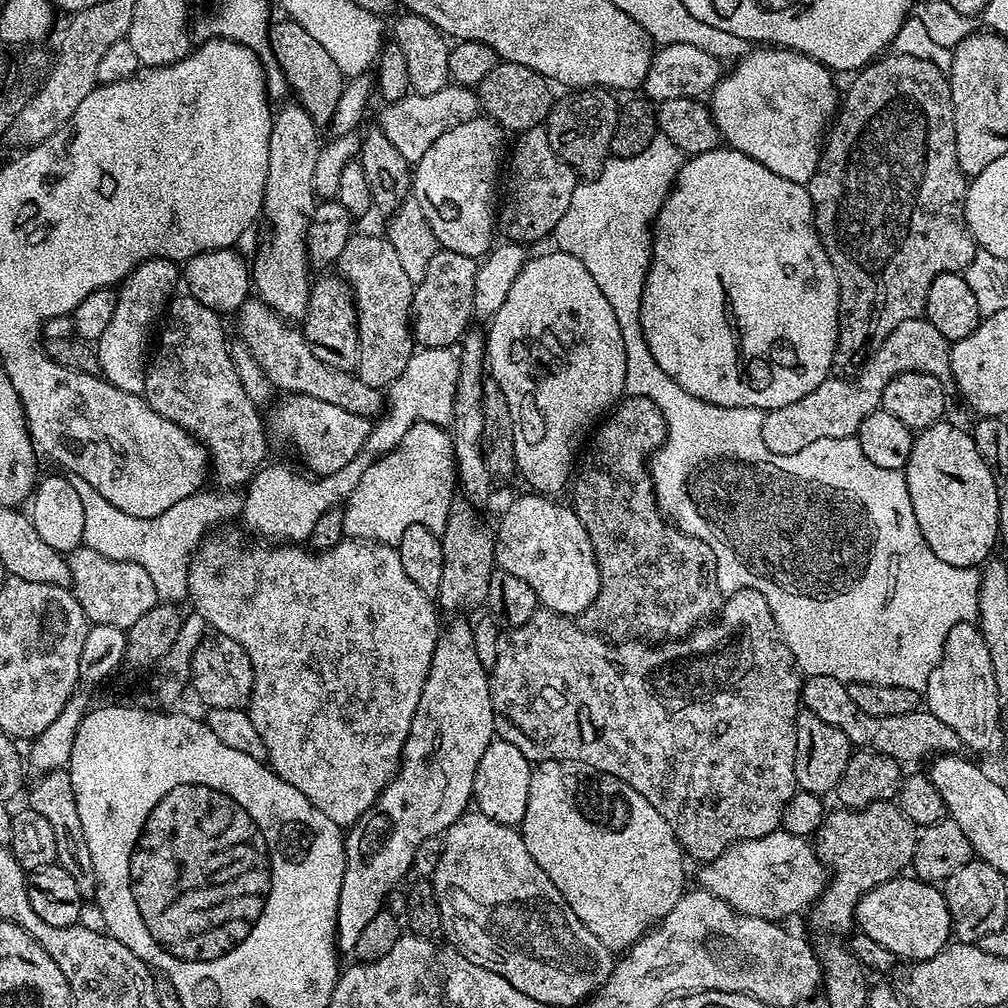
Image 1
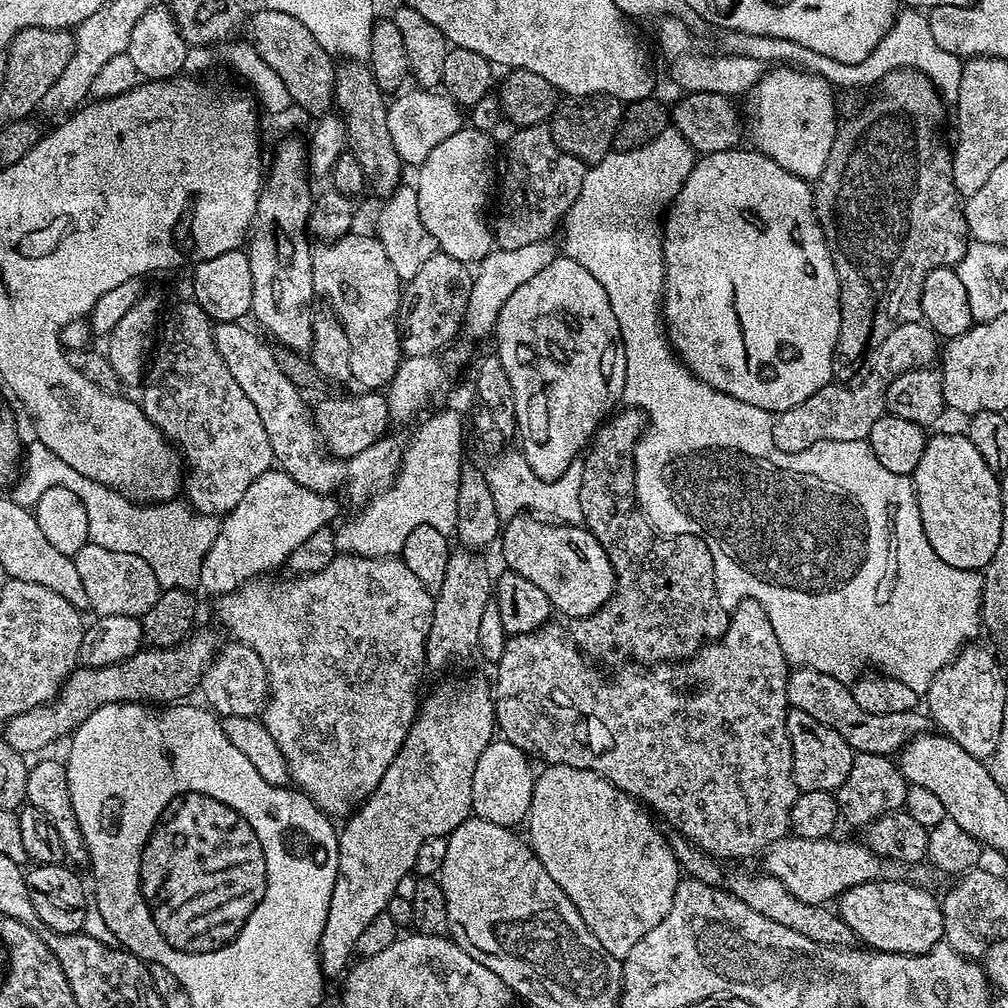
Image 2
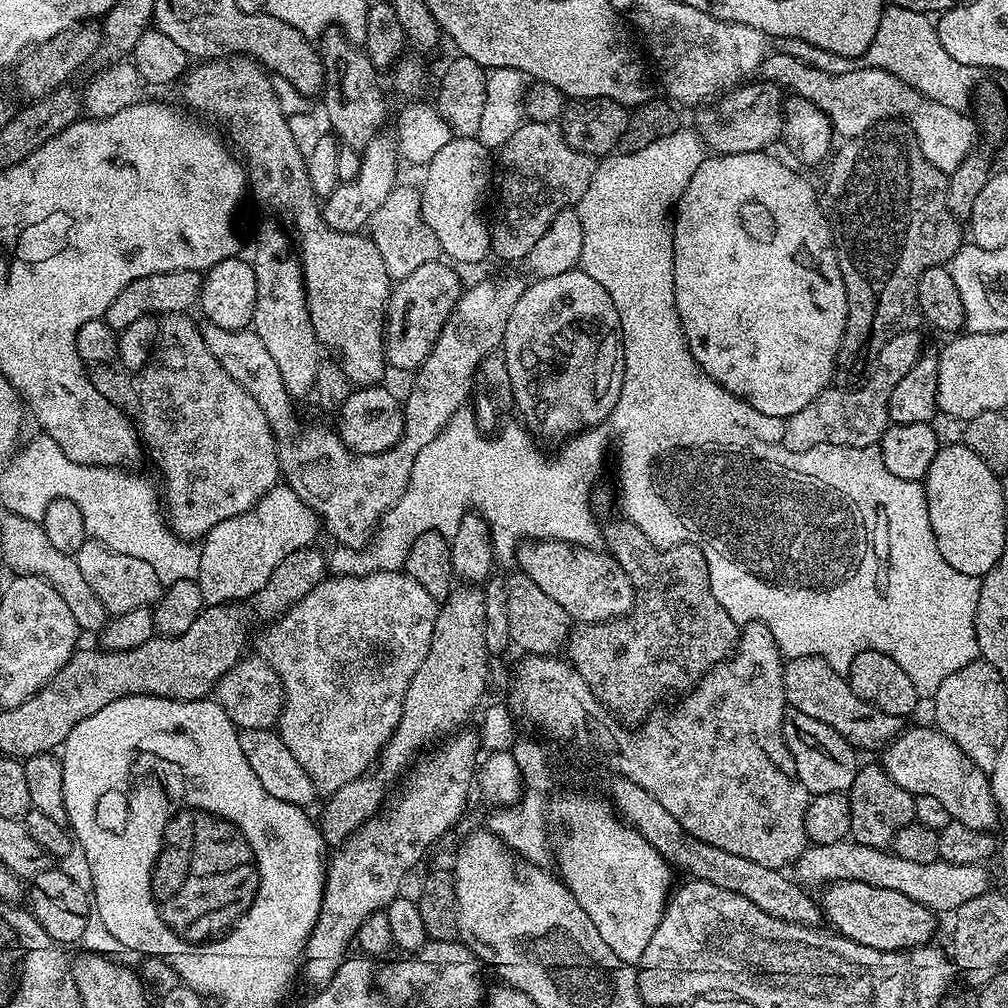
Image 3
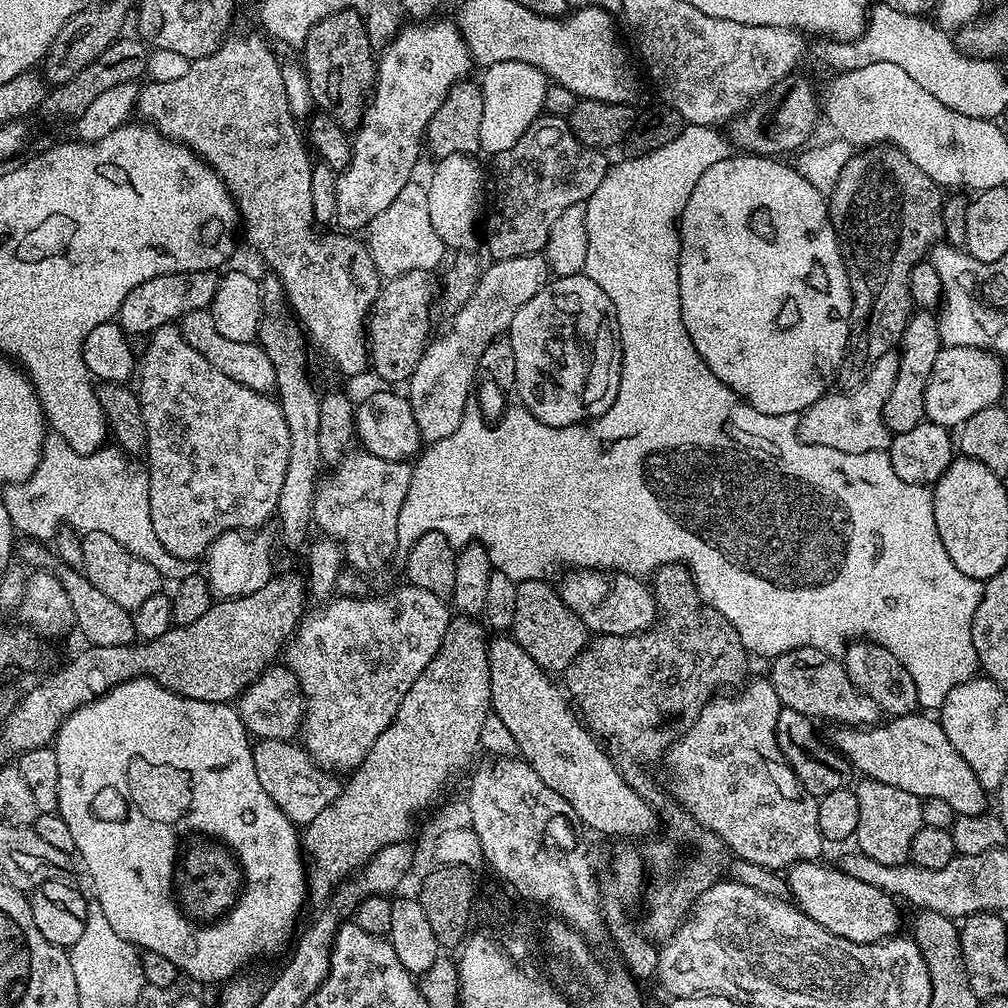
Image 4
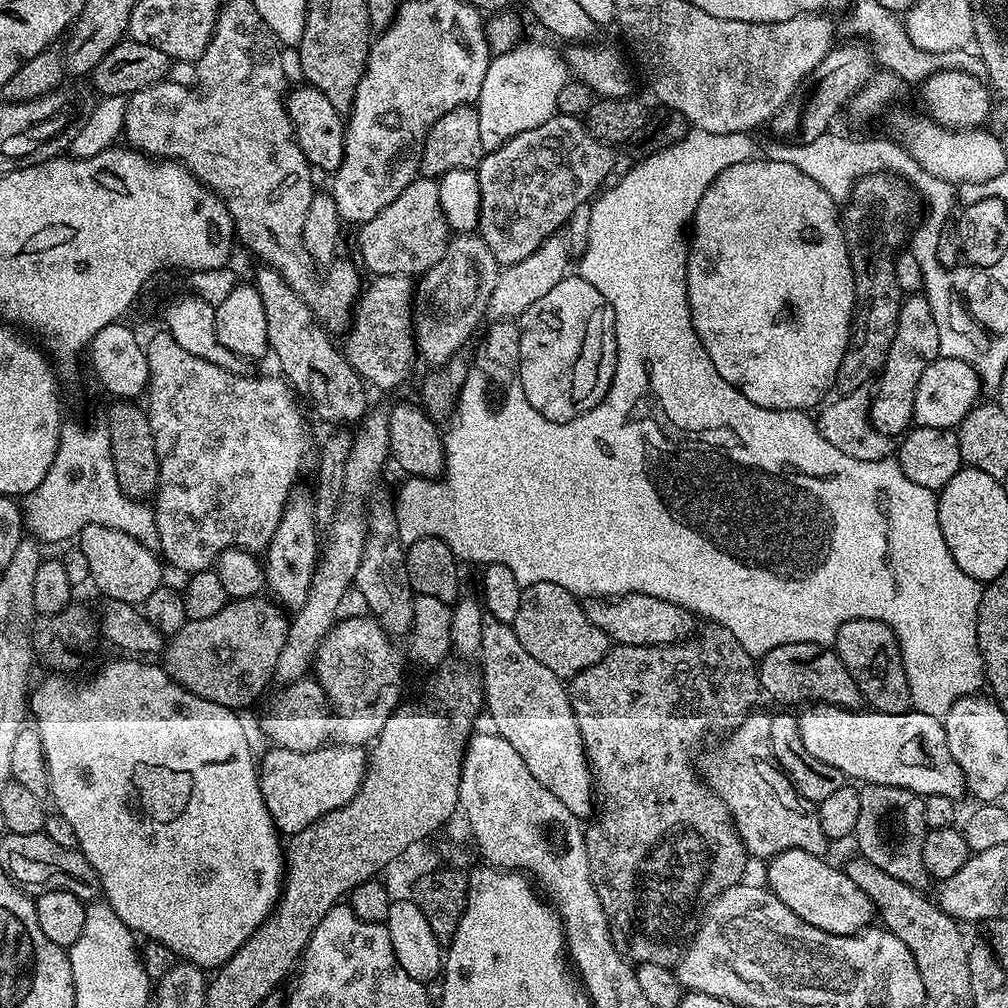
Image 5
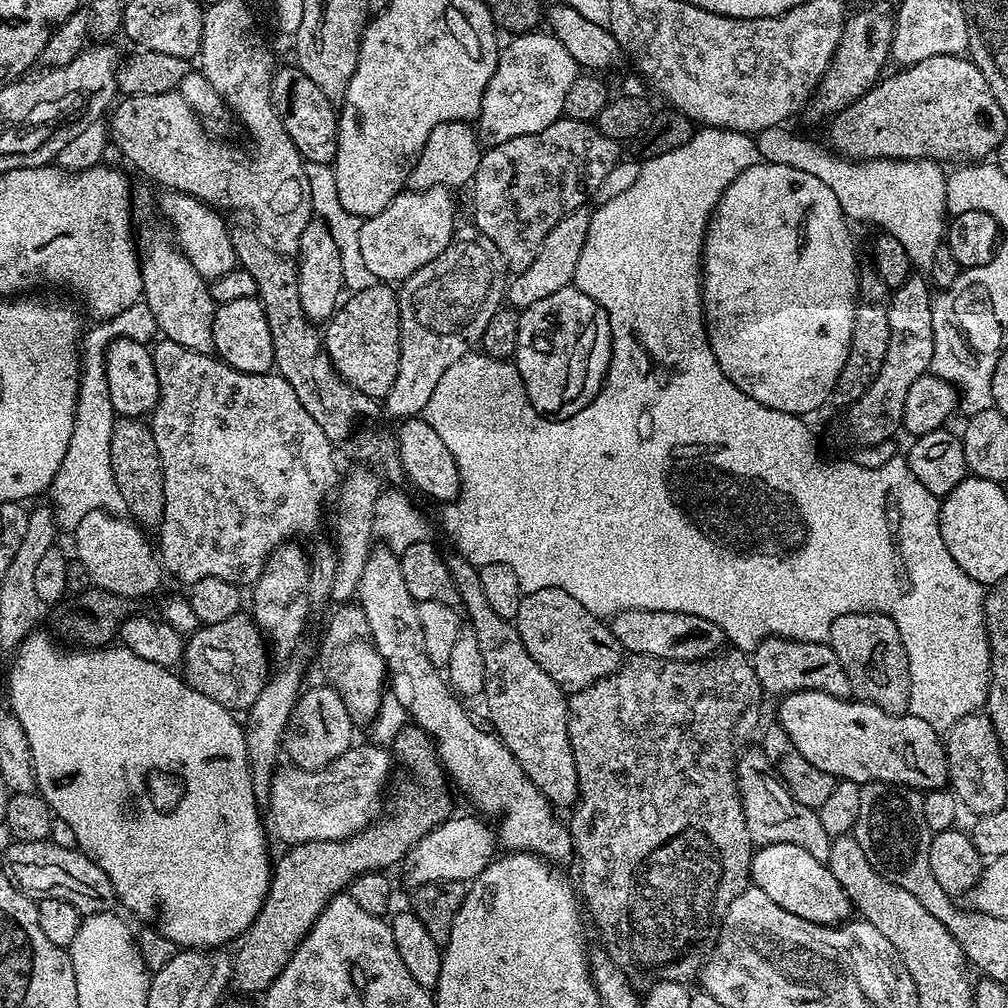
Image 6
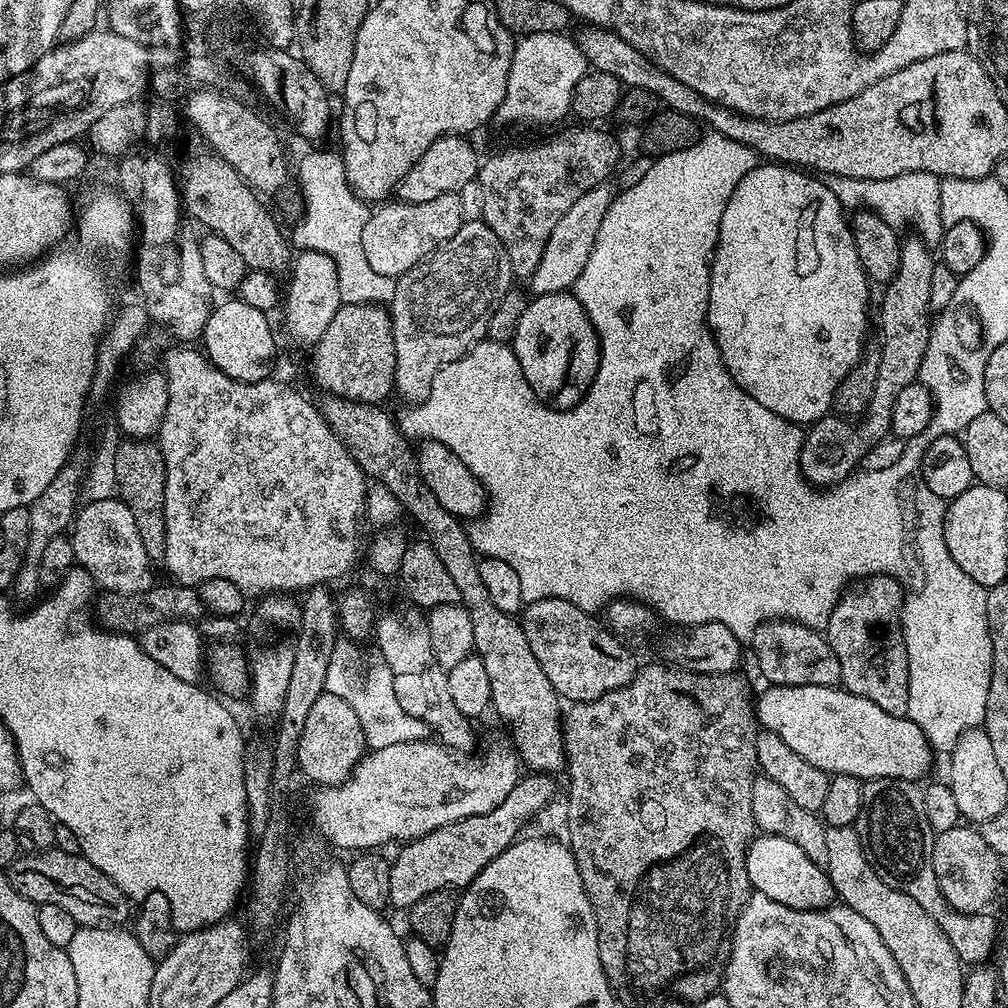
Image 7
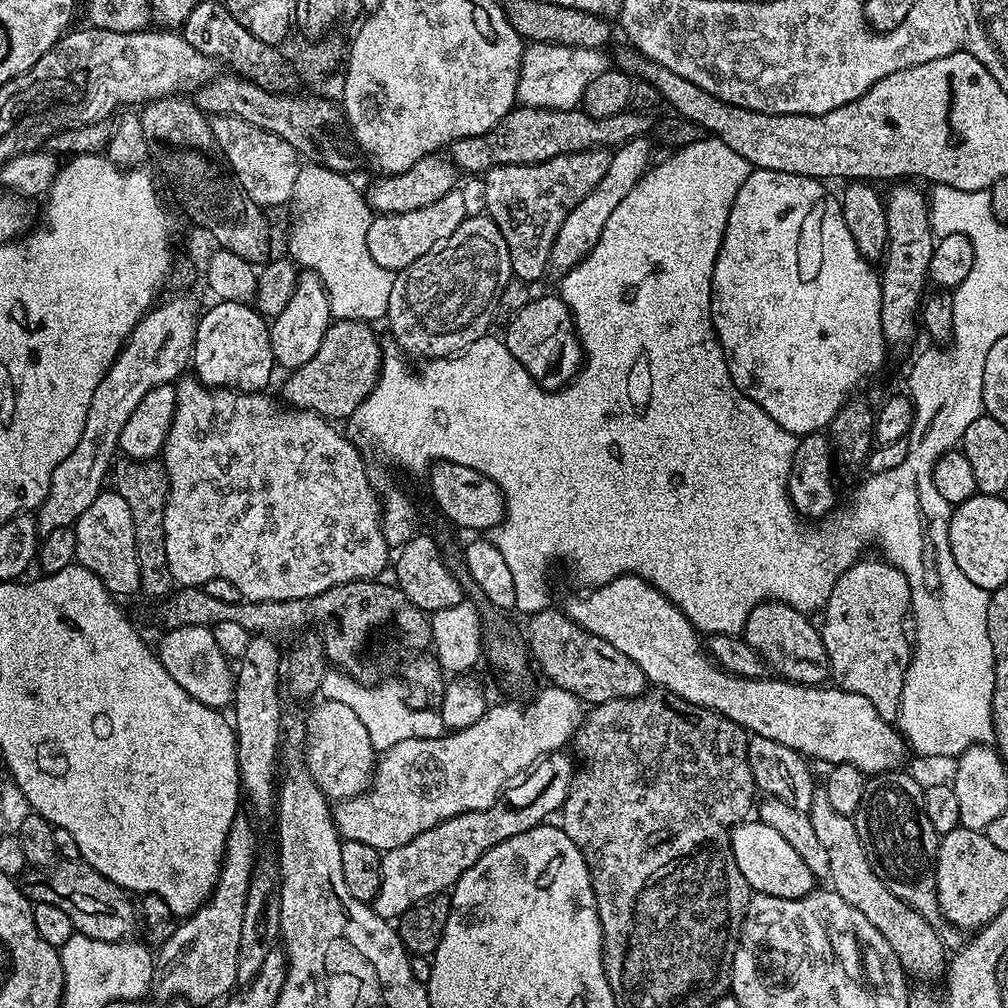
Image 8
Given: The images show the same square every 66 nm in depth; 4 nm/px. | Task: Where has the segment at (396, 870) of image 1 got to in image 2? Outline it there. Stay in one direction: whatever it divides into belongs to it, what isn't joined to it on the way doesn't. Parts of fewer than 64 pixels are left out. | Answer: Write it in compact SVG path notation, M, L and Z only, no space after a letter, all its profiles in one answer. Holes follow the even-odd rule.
M472 676L461 684L440 684L425 700L423 697L394 762L390 762L386 774L382 774L378 786L367 800L347 817L348 825L339 829L340 853L336 859L336 881L320 939L320 969L325 977L340 978L345 975L362 930L366 930L366 926L370 926L378 914L386 912L392 896L401 891L400 883L415 866L424 843L435 836L447 837L463 820L473 815L471 790L474 768L482 750L493 741L496 731L494 692L489 681L487 684L480 676Z

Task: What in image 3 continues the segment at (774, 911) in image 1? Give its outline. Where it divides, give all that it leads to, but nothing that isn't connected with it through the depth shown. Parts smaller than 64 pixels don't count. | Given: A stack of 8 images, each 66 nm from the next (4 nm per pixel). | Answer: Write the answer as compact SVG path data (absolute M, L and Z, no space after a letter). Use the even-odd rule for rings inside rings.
M849 838L842 842L812 844L805 848L794 865L794 876L804 886L827 886L840 880L866 882L870 886L882 886L882 890L898 890L898 894L914 898L934 913L952 914L962 906L962 902L970 902L970 898L978 898L978 894L989 891L986 869L984 864L951 864L941 859L934 862L910 862L910 858L902 858L895 851L862 846Z

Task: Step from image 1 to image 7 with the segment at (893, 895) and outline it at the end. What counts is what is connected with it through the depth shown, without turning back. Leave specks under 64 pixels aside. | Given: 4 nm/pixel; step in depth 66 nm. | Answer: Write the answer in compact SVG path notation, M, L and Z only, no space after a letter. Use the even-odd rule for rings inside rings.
M757 835L748 846L746 870L749 885L755 891L766 894L766 898L774 898L774 902L782 902L782 906L790 906L794 910L826 908L837 899L827 871L810 858L806 858L805 852L794 846L790 838Z

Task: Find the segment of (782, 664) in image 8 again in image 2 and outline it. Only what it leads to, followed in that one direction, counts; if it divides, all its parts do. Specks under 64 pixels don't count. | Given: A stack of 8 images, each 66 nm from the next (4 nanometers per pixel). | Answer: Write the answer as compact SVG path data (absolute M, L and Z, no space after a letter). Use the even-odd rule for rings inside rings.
M796 666L789 671L788 702L791 707L803 710L805 714L818 718L818 722L830 726L830 730L838 730L838 734L846 738L853 753L869 752L895 757L900 749L905 748L916 736L925 735L930 728L929 717L920 710L902 714L870 714L870 710L862 710L862 706L854 702L849 685L813 668Z

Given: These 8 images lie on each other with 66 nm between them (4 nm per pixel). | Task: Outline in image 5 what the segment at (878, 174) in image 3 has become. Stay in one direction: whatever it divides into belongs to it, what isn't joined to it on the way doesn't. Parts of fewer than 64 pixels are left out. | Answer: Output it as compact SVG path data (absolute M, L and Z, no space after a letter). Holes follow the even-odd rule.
M887 175L865 176L864 179L853 183L852 192L846 201L846 209L842 212L842 223L844 226L844 237L852 263L852 273L856 279L856 306L854 309L854 323L852 334L848 341L848 349L842 358L842 366L838 366L836 375L835 391L842 396L849 396L861 391L865 386L873 383L874 377L883 368L886 362L886 354L890 350L890 342L894 342L896 324L898 322L898 310L902 293L896 281L896 247L902 245L906 240L904 234L904 223L908 216L908 192L899 179L889 178Z

